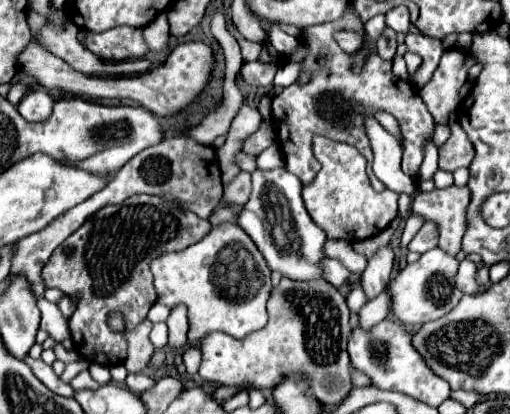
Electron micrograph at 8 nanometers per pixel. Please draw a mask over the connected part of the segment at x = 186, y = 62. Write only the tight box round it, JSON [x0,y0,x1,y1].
[18,39,214,117]

